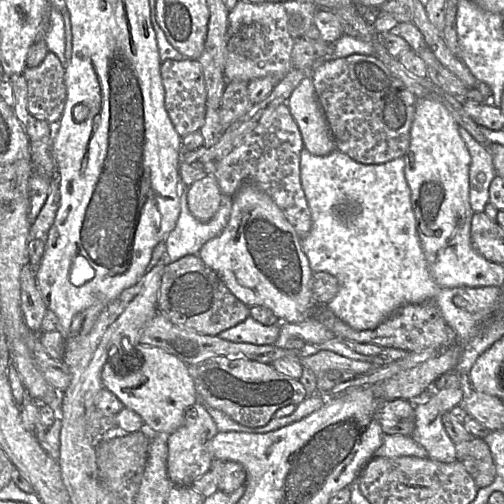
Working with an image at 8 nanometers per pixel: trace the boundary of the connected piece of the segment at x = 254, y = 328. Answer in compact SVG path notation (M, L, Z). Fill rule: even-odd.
M249 316L236 326L218 334L218 337L231 342L251 343L255 345L274 344L279 337L281 320L266 326Z

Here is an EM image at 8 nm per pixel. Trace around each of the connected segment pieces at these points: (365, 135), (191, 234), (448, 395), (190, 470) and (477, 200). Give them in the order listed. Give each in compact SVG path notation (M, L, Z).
M375 55L327 60L317 67L312 80L336 149L364 164L385 163L405 155L418 98Z
M180 186L180 213L175 228L166 236L164 264L175 262L187 255L196 255L210 239L220 235L228 224L232 209L232 197L221 192L221 204L215 216L208 222L198 221L189 211L187 195L189 187Z
M466 384L417 396L422 403L415 405L415 429L412 439L427 451L432 460L452 463L456 460L455 443L447 435L442 416L462 402Z
M197 402L185 415L183 424L168 435L167 470L171 483L177 486L191 486L194 481L210 470L215 459L211 452L211 443L218 434L217 426L205 406Z
M460 126L459 134L471 157L468 176L470 207L473 212L482 212L489 202L490 183L496 176L492 156L486 147L478 143L466 129Z

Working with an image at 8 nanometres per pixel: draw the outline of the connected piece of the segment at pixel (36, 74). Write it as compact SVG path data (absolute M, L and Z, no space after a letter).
M48 51L40 65L26 67L22 74L27 83L29 112L52 125L57 124L67 98L65 69L59 58Z

